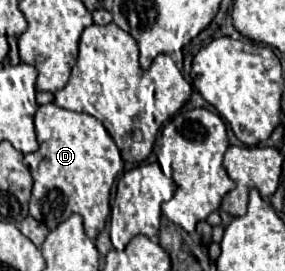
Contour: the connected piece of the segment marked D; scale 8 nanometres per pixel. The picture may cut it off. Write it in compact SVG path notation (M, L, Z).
M45 104L37 108L35 130L39 150L25 155L23 160L35 182L29 214L53 230L57 224L77 212L83 216L87 236L97 238L111 214L109 200L113 180L124 171L124 160L119 148L97 118L91 114L59 108L57 104Z

